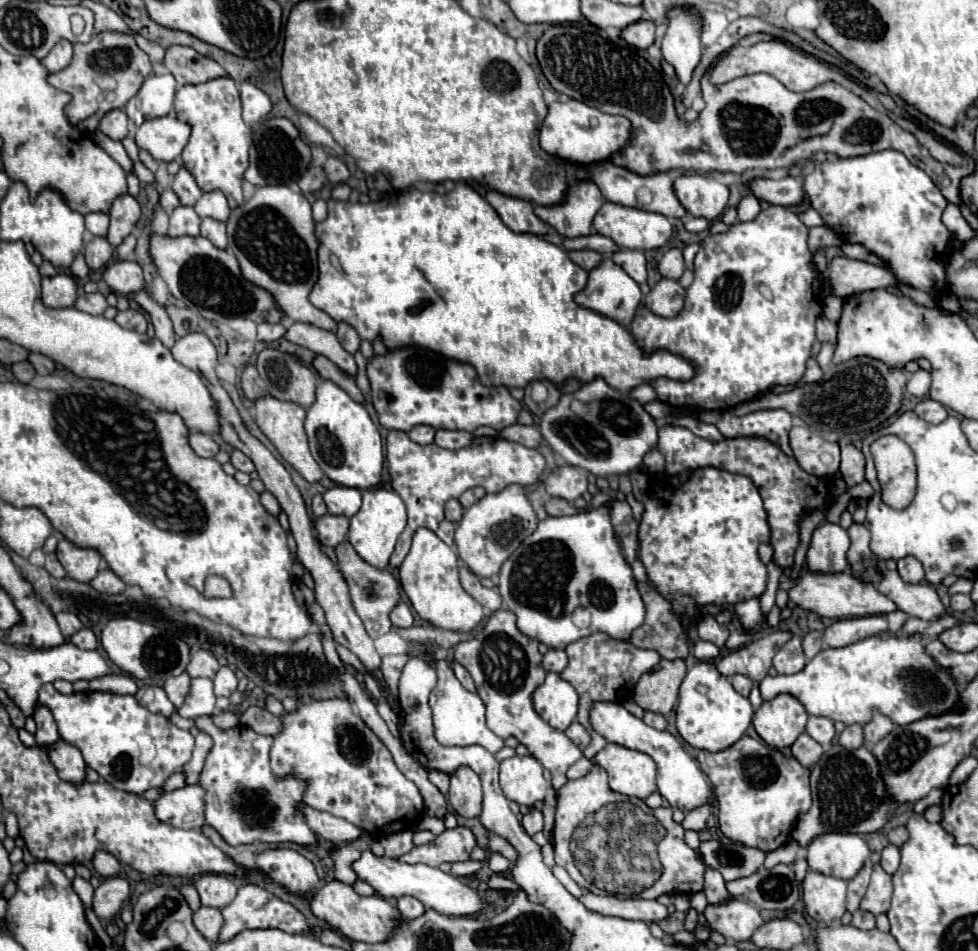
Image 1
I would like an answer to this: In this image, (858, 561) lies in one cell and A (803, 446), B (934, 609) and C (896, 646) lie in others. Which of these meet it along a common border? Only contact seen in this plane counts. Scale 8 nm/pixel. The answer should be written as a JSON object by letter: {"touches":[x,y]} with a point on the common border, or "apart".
{"A":"apart","B":{"touches":[881,578]},"C":"apart"}

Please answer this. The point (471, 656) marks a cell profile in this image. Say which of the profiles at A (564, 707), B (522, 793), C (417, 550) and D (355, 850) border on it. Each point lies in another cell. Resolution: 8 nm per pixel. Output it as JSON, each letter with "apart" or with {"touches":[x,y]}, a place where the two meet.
{"A":{"touches":[537,712]},"B":{"touches":[538,761]},"C":{"touches":[481,624]},"D":"apart"}

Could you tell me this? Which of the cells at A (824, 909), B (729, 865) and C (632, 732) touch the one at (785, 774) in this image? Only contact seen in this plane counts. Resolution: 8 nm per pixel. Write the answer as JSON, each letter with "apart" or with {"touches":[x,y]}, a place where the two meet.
{"A":"apart","B":{"touches":[747,845]},"C":{"touches":[701,768]}}

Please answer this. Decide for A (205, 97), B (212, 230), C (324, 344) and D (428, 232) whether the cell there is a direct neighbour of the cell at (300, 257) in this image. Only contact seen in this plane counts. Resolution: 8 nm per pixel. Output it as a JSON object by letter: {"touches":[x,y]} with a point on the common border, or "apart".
{"A":{"touches":[240,204]},"B":{"touches":[226,234]},"C":{"touches":[313,325]},"D":{"touches":[317,279]}}

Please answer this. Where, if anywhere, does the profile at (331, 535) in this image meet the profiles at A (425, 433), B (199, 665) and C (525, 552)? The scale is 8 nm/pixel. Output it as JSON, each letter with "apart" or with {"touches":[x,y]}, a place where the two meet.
{"A":"apart","B":"apart","C":"apart"}

